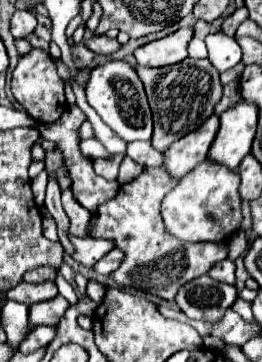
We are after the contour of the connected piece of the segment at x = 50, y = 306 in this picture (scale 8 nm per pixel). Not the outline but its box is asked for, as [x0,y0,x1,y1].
[29,295,69,325]

